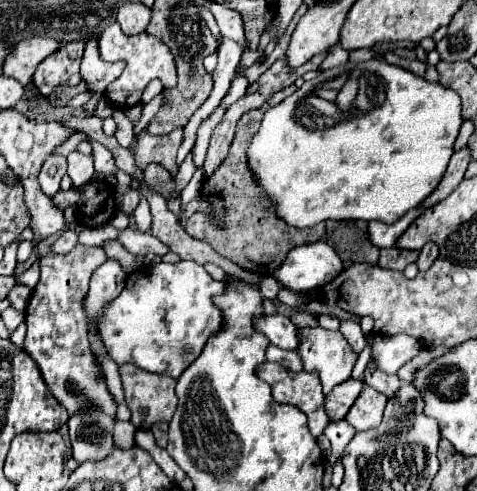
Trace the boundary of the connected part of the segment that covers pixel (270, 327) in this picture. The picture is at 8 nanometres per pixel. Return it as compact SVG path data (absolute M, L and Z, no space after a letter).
M263 315L263 317L257 317L255 327L275 347L287 349L287 351L297 351L299 349L297 327L291 323L289 317L285 317L285 315Z

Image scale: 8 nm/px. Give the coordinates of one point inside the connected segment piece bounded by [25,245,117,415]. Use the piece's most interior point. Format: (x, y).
(56, 340)

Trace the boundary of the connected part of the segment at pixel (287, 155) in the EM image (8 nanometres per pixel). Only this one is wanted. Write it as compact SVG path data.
M377 59L365 61L365 63L345 63L345 65L319 73L311 81L305 81L293 95L289 95L279 105L269 107L265 111L261 127L253 135L253 139L247 147L247 163L249 163L249 169L253 171L253 175L257 175L257 183L261 183L265 195L269 195L269 201L273 203L277 215L281 215L281 219L285 219L285 223L289 223L291 227L305 229L305 227L313 227L321 221L327 221L327 219L333 219L333 221L349 221L349 219L373 221L373 219L377 219L383 223L395 223L403 213L421 205L421 201L427 199L433 193L433 189L439 185L439 181L445 173L445 167L453 155L453 143L457 139L459 127L461 127L461 99L451 89L445 89L439 83L429 83L423 77L413 75L411 71L405 71L401 67L395 67L385 61L377 61Z

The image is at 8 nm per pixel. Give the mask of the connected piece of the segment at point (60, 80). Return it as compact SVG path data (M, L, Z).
M85 41L65 43L57 53L49 55L41 63L41 67L37 67L33 75L33 85L43 99L49 99L57 91L57 85L73 87L81 83L79 63L83 57L83 49Z

